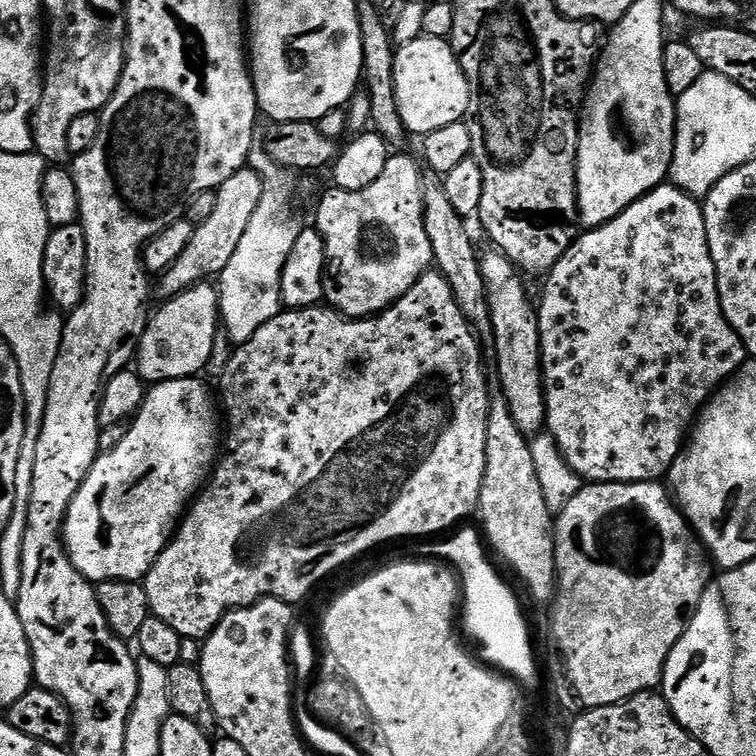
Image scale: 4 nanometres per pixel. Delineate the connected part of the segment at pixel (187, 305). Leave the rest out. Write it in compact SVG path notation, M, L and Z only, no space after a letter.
M198 283L163 302L165 304L157 312L155 309L149 315L148 325L134 357L135 371L149 385L199 377L208 367L222 326L220 293L211 283Z

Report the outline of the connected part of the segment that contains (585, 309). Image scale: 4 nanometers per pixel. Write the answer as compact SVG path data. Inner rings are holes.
M671 182L659 184L654 190L647 192L642 198L638 198L638 202L634 202L626 210L622 210L622 214L618 214L610 222L606 222L597 228L590 228L581 231L575 242L566 250L566 254L562 254L562 258L547 273L546 279L543 281L544 293L541 294L540 300L538 296L538 307L536 309L536 317L538 318L538 330L540 331L540 349L542 350L542 370L544 371L544 397L546 398L546 432L551 436L552 441L558 445L560 452L564 456L565 462L580 475L581 481L591 482L593 484L646 484L649 482L660 482L671 473L672 464L678 459L682 451L682 445L685 443L686 437L689 435L690 429L693 427L694 421L697 419L698 413L703 409L704 405L709 403L710 397L727 381L740 371L740 367L746 362L746 349L740 340L738 333L732 329L730 322L725 318L722 310L722 302L718 294L718 278L714 270L714 258L710 258L710 246L706 238L706 218L704 217L704 209L701 201L697 197L684 192Z

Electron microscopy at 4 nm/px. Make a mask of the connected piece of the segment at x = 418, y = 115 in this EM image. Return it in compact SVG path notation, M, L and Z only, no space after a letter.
M422 35L414 42L399 45L395 49L393 58L393 76L398 114L404 123L405 133L411 134L413 132L416 138L422 138L434 130L442 130L442 126L459 124L467 117L470 86L460 65L460 57L457 56L448 40Z

